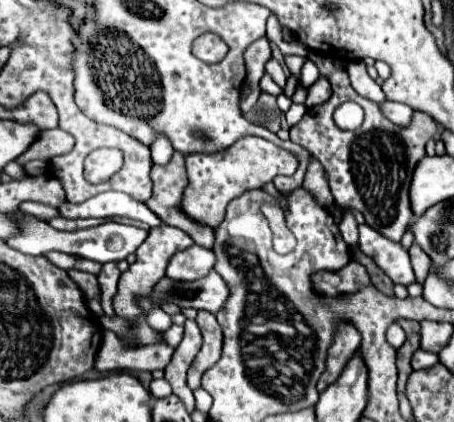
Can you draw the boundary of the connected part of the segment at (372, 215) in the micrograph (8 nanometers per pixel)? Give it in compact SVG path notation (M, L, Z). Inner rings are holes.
M309 51L307 59L312 60L320 74L329 79L333 95L323 105L307 109L303 119L289 129L291 141L309 149L311 155L323 165L329 177L329 187L337 207L357 209L363 213L365 223L385 235L391 241L401 241L407 231L409 217L413 217L409 205L409 185L415 171L415 165L425 157L425 143L435 137L437 125L425 115L425 133L399 133L383 113L381 107L361 95L357 95L349 83L347 71L337 67L329 56ZM355 101L365 111L365 121L355 131L341 131L333 121L333 111L345 103Z

